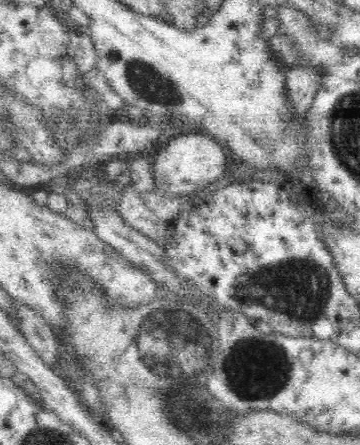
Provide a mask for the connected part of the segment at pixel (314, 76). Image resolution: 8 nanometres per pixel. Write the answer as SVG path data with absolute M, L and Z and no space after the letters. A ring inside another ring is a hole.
M315 67L287 68L285 72L286 96L294 111L294 119L299 119L299 117L304 117L312 106L314 95L318 92L321 78L325 73Z

